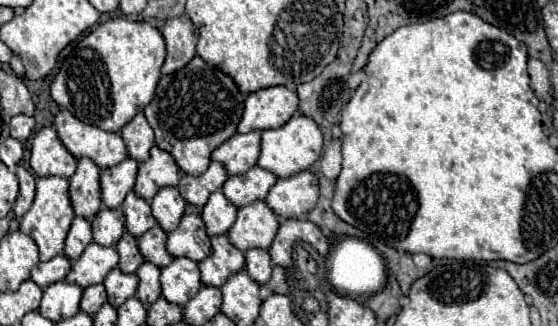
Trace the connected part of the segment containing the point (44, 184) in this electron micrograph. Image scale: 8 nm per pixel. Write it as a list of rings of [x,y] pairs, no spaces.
[[[39,177],[37,179],[37,195],[31,205],[31,209],[23,215],[21,219],[21,231],[31,235],[39,247],[39,257],[41,261],[49,261],[51,257],[63,253],[65,237],[71,227],[75,213],[73,213],[73,203],[69,199],[69,179],[65,177]]]

